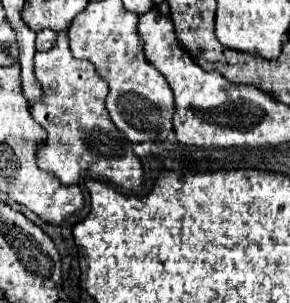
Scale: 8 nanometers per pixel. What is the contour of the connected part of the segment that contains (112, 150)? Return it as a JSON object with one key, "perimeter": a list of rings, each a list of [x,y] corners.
{"perimeter":[[[67,31],[57,33],[53,49],[35,53],[35,77],[43,87],[43,99],[31,105],[31,115],[49,135],[37,157],[39,167],[53,173],[63,185],[77,185],[87,177],[139,191],[143,187],[143,167],[133,153],[133,143],[119,133],[105,109],[109,85],[95,71],[93,63],[73,59]]]}

